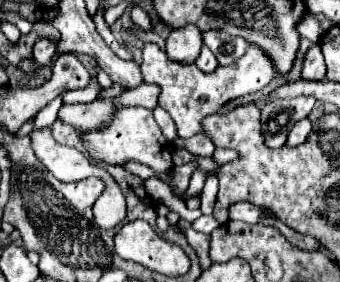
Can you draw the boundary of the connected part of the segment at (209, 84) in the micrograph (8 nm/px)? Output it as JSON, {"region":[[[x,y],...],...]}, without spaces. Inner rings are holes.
{"region":[[[152,42],[144,44],[142,56],[144,56],[144,62],[140,68],[142,68],[144,80],[158,84],[162,88],[158,106],[162,106],[166,112],[170,112],[172,120],[176,122],[180,138],[190,138],[194,134],[200,134],[204,116],[214,114],[230,98],[254,94],[254,92],[262,90],[276,74],[276,68],[274,68],[274,62],[270,60],[270,56],[264,54],[264,50],[256,44],[250,44],[246,54],[242,58],[238,58],[234,64],[218,66],[210,74],[202,72],[196,64],[180,64],[180,62],[170,60],[166,56],[166,52],[162,52]]]}

